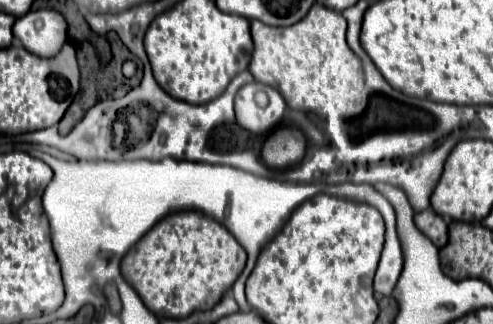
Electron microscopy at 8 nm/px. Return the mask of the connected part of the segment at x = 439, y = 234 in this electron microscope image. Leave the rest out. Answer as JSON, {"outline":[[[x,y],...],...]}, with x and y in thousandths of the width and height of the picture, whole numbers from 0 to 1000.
{"outline":[[[874,642],[842,660],[842,698],[886,759],[899,765],[907,753],[907,691],[890,660],[882,660]]]}

